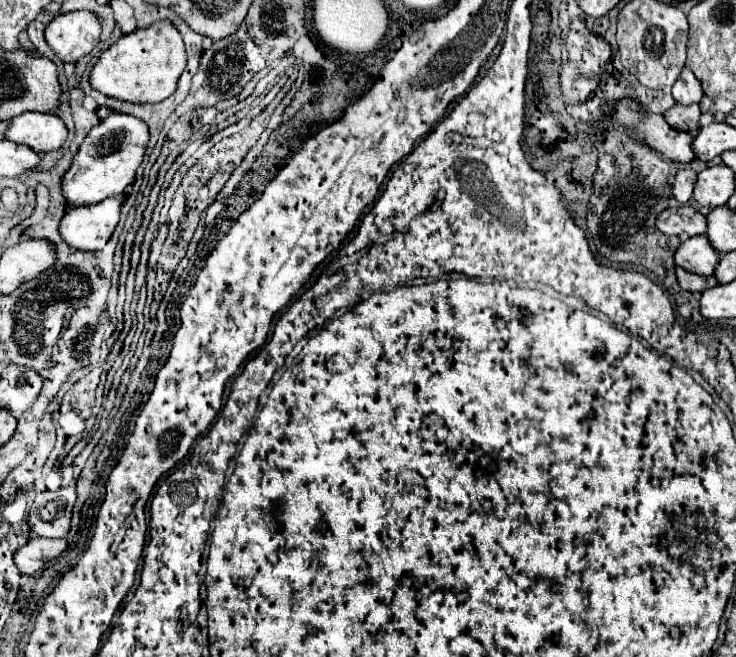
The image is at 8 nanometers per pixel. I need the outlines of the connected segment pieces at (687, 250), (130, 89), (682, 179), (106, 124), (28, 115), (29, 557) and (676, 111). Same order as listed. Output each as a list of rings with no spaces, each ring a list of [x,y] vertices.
[[[704,234],[684,240],[674,252],[674,264],[698,276],[712,276],[716,262],[720,262],[720,256],[712,246],[708,246],[708,238],[704,238]]]
[[[154,22],[150,28],[122,36],[106,52],[102,52],[90,72],[90,86],[104,96],[124,102],[156,104],[176,90],[184,66],[186,50],[180,32],[176,32],[172,22]]]
[[[690,168],[676,172],[674,182],[672,182],[672,192],[674,192],[674,198],[676,198],[680,204],[688,204],[688,202],[690,202],[696,176],[698,176],[698,174],[696,174],[694,170],[690,170]]]
[[[112,112],[98,126],[94,126],[74,154],[70,168],[62,176],[62,194],[68,206],[90,206],[108,196],[122,196],[134,182],[134,174],[146,152],[148,138],[148,126],[144,126],[140,118],[120,112]]]
[[[24,112],[10,120],[6,140],[24,144],[36,152],[58,150],[68,138],[64,122],[52,112]]]
[[[32,536],[26,546],[22,546],[14,554],[14,564],[20,570],[20,574],[32,576],[36,574],[44,564],[60,556],[68,548],[66,540],[52,540],[52,538],[40,538]]]
[[[674,104],[664,112],[664,120],[674,128],[674,130],[684,130],[684,132],[696,132],[698,130],[698,118],[700,118],[700,108],[698,104]]]

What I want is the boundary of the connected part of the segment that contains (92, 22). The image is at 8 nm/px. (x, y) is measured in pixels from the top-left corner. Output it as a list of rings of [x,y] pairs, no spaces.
[[[90,10],[58,14],[44,30],[46,42],[62,62],[78,62],[100,42],[102,24]]]

